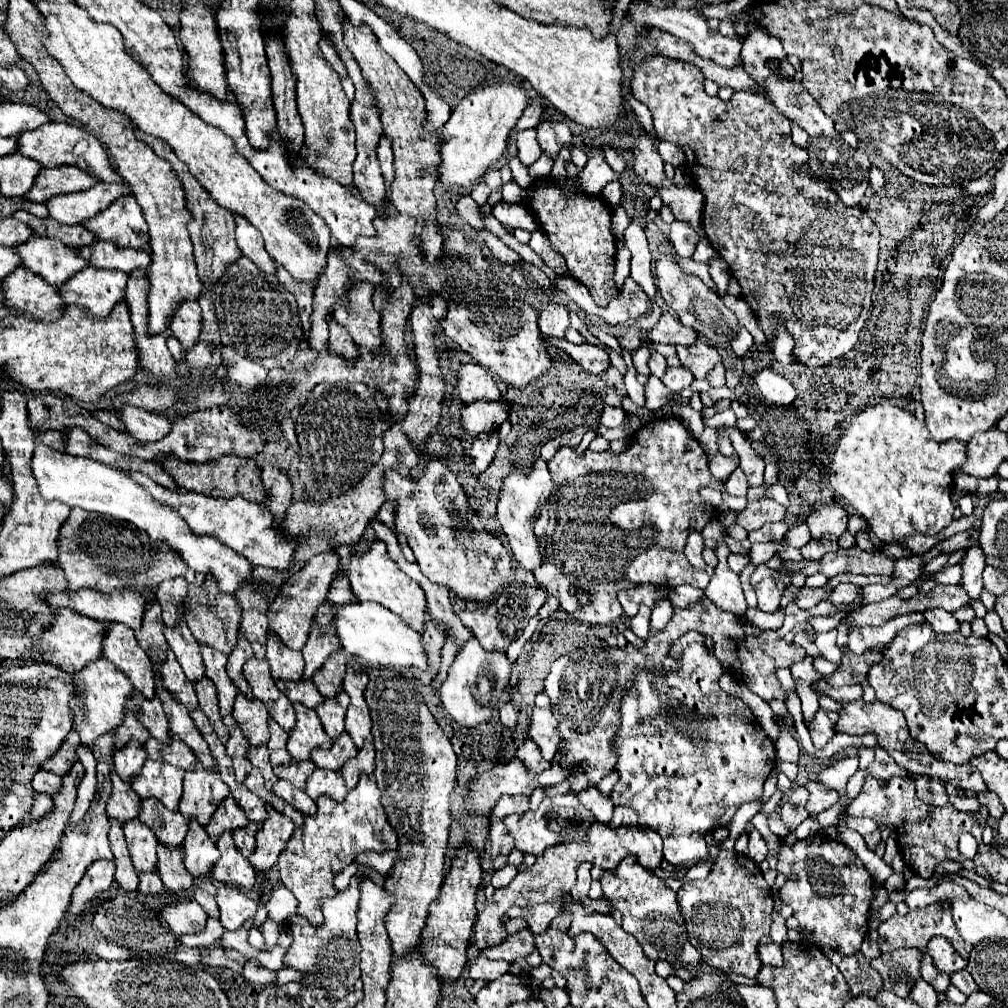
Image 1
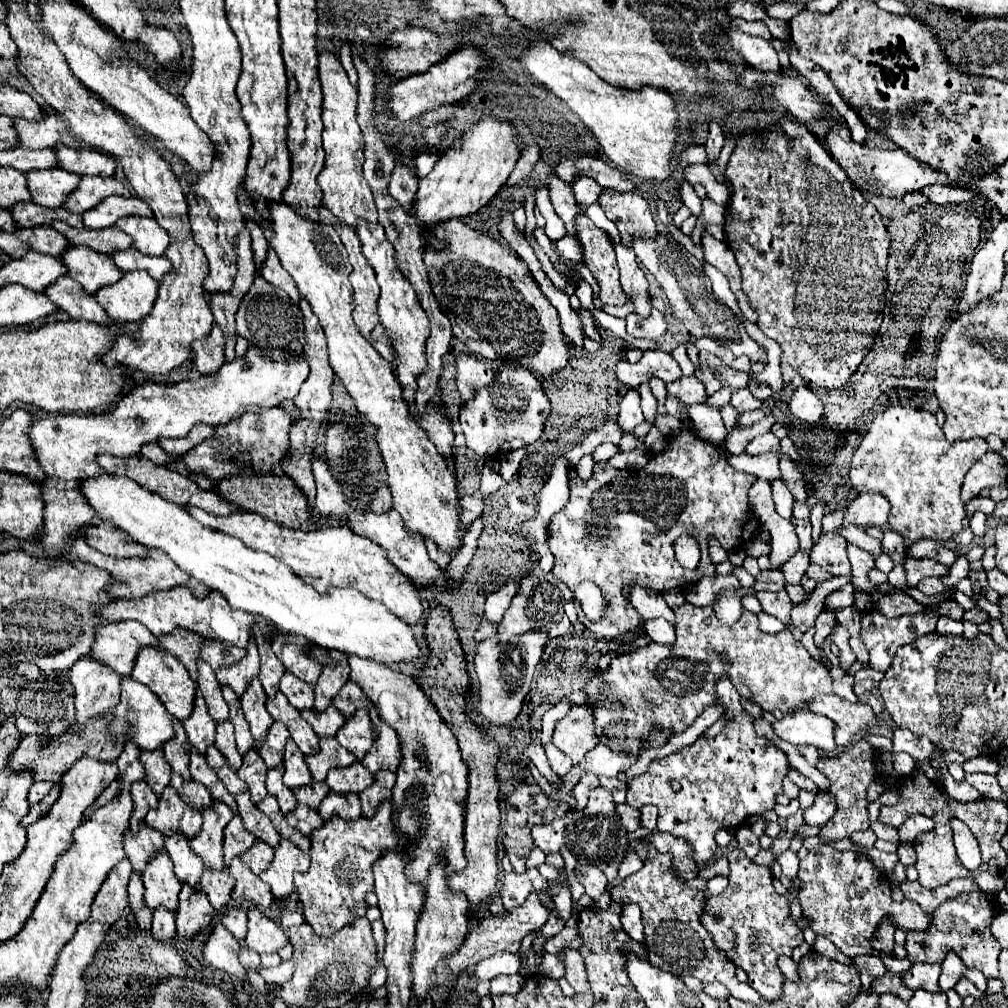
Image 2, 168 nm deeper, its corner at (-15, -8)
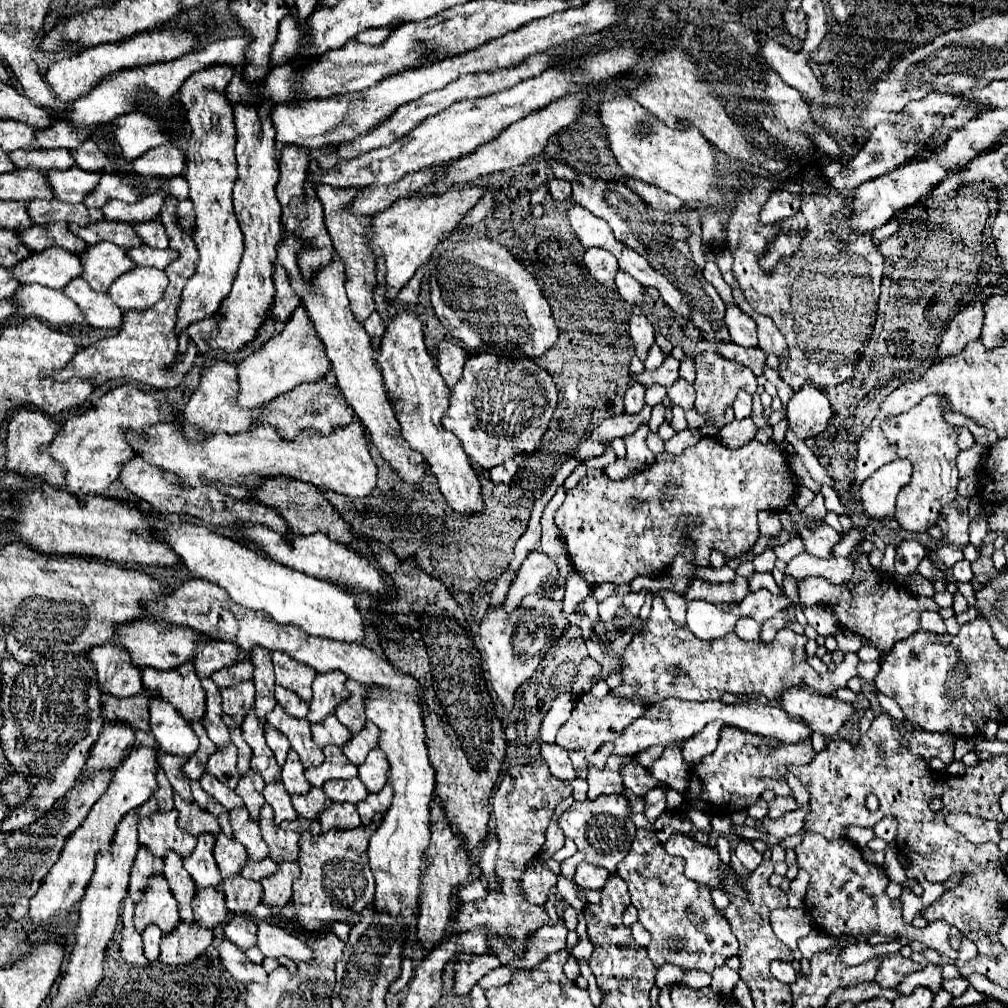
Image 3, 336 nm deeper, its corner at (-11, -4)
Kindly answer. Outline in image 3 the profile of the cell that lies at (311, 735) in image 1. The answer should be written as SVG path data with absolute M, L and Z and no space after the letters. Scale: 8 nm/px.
M326 745L324 747L324 763L318 767L308 767L306 769L306 779L310 781L312 787L322 787L324 781L328 779L350 779L356 777L356 765L344 757L342 749L336 745Z

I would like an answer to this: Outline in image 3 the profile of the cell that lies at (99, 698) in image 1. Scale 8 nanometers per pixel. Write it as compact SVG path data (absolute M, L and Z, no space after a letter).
M158 697L148 699L148 709L150 733L154 735L158 749L164 753L190 757L198 747L198 739L190 729L190 723L182 715L178 715L170 703Z

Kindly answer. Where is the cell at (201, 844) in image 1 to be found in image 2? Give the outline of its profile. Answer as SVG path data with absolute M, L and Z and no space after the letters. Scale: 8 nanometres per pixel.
M204 869L202 881L200 881L200 889L206 893L210 905L220 911L224 905L230 903L230 893L234 887L234 879L230 877L228 869L216 873L216 871L208 871Z

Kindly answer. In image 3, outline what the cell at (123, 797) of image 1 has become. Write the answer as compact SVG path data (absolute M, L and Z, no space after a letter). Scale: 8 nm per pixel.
M144 845L138 847L138 855L136 855L136 861L132 865L132 873L130 873L130 897L134 903L140 901L140 895L148 883L148 879L154 875L154 873L162 873L164 869L164 861L158 859L156 855L152 855L152 851Z

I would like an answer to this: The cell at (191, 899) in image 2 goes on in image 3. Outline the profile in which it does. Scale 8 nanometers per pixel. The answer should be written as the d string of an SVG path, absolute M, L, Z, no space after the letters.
M180 921L172 933L162 937L160 961L168 965L188 963L202 955L212 943L212 939L214 939L212 929L200 927L198 923Z

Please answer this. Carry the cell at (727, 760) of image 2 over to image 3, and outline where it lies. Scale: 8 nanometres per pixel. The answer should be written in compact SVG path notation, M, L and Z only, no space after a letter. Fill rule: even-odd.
M722 727L720 731L720 741L718 741L718 747L714 753L702 757L700 763L692 765L690 767L690 781L688 781L688 787L684 791L684 801L682 801L682 807L680 811L686 811L686 809L702 809L706 815L730 815L730 813L736 813L736 811L742 811L742 809L748 809L750 805L756 803L756 799L766 791L766 789L772 789L776 795L790 796L790 787L786 785L784 781L784 773L788 769L788 765L804 765L804 763L810 763L812 761L812 755L816 755L812 751L812 743L772 743L772 739L760 739L760 735L752 735L752 733L744 733L736 727ZM780 771L782 773L782 779L780 781L774 781L772 775Z

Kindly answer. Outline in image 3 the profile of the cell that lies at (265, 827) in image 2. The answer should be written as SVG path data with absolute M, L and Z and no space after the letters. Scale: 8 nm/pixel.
M244 807L230 811L230 823L232 823L234 837L240 843L244 843L250 859L260 861L268 855L268 845L264 843L264 839L260 835L260 825L256 819L250 817L250 813Z

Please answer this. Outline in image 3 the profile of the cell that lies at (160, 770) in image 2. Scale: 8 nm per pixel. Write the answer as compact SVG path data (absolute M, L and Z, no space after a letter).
M158 769L156 781L158 781L158 787L154 791L154 799L158 801L158 811L168 811L174 805L174 801L172 801L172 785L170 785L170 781L168 781L168 777L166 777L166 773L162 769Z

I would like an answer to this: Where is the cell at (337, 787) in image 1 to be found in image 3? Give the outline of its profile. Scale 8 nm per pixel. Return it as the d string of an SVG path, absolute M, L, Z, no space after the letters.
M332 803L328 809L324 809L318 817L322 831L330 831L334 827L352 829L360 825L360 817L356 811L356 805L352 803Z

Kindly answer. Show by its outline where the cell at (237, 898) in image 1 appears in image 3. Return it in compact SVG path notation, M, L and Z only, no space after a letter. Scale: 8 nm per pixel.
M258 921L258 947L266 957L290 957L292 961L308 961L312 959L312 949L302 943L298 937L288 933L282 927L276 927L268 921Z

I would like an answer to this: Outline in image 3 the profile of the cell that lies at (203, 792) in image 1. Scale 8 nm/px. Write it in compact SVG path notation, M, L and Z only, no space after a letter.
M202 833L202 835L198 835L198 845L192 851L192 855L188 855L184 859L184 867L190 873L190 877L194 879L198 889L216 887L222 881L214 855L212 855L212 849L214 849L214 835Z

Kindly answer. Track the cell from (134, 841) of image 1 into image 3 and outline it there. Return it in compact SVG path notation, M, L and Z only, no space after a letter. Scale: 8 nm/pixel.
M162 873L150 877L148 887L142 893L142 899L136 903L136 913L134 913L136 929L144 931L148 923L156 923L166 935L172 933L178 921L180 921L178 903L168 887L166 877Z

